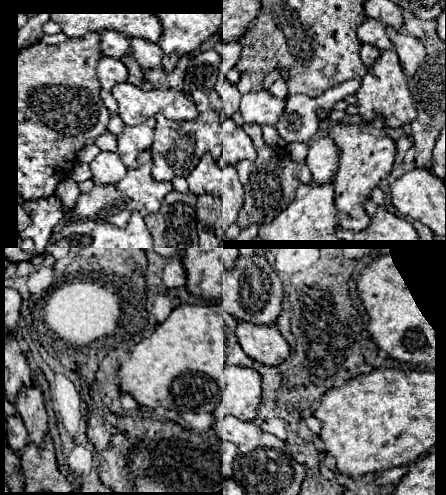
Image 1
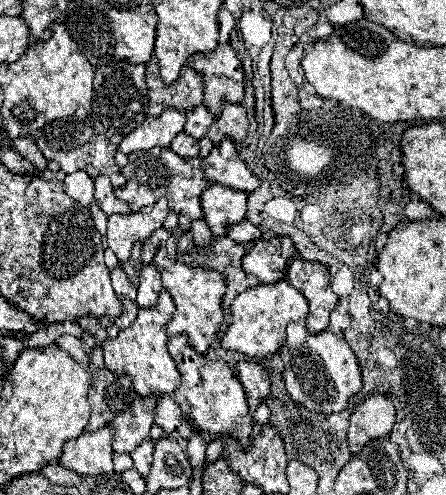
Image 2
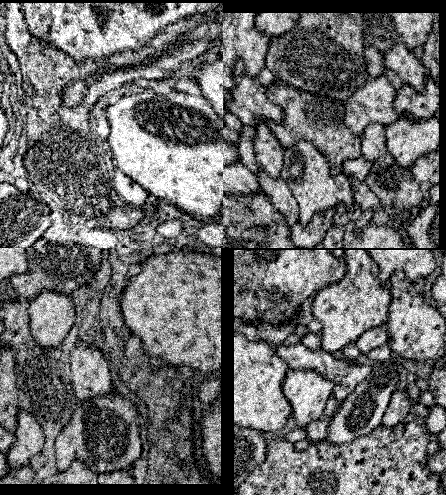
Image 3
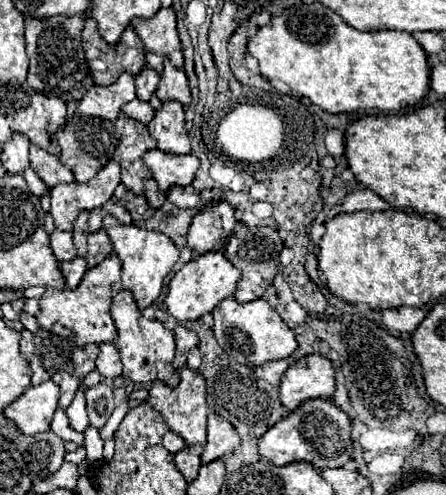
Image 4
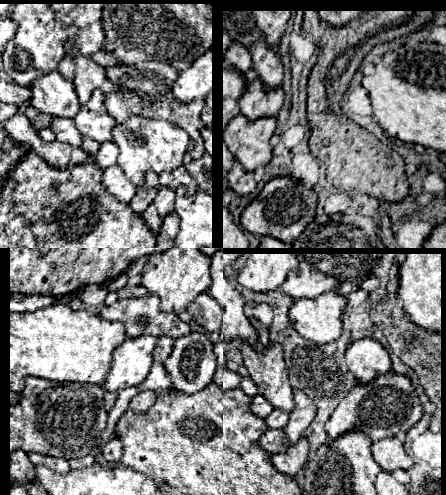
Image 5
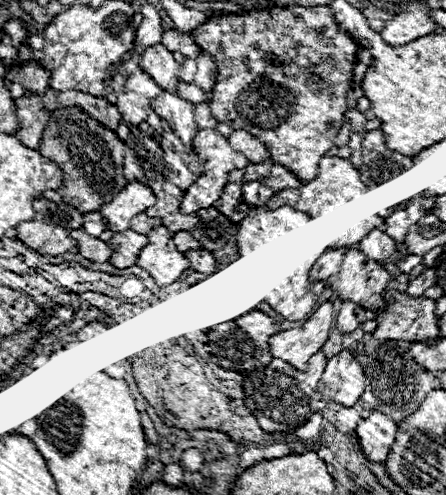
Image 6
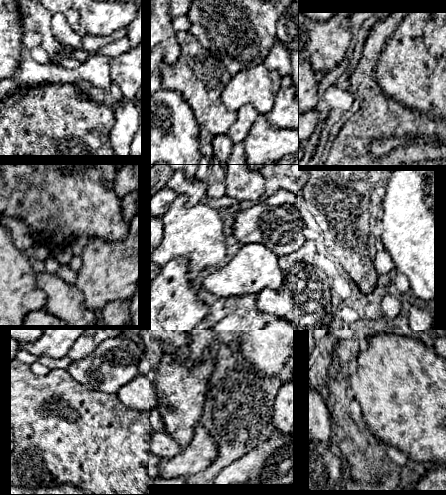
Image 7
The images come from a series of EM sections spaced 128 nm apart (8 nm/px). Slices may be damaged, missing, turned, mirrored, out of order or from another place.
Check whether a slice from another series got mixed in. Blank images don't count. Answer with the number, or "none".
none

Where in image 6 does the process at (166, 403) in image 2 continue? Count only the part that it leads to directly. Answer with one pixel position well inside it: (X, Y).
(379, 247)

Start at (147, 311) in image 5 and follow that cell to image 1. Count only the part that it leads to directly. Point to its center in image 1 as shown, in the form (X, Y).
(269, 182)

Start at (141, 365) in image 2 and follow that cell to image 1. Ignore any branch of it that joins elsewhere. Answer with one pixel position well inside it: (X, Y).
(307, 227)

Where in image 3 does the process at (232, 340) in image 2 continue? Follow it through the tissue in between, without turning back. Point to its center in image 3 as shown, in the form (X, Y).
(2, 256)

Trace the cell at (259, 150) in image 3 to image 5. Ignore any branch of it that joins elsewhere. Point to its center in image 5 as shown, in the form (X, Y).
(92, 121)

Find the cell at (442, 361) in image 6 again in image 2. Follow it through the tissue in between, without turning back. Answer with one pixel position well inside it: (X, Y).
(304, 482)

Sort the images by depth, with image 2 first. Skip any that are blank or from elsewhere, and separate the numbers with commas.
2, 4, 1, 6, 5, 7, 3

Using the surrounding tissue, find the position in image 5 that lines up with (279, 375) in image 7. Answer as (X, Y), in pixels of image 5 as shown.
(342, 335)

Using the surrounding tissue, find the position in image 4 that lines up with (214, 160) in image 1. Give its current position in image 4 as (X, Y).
(124, 108)

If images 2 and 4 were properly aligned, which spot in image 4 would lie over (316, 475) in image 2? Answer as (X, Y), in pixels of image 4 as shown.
(236, 441)

